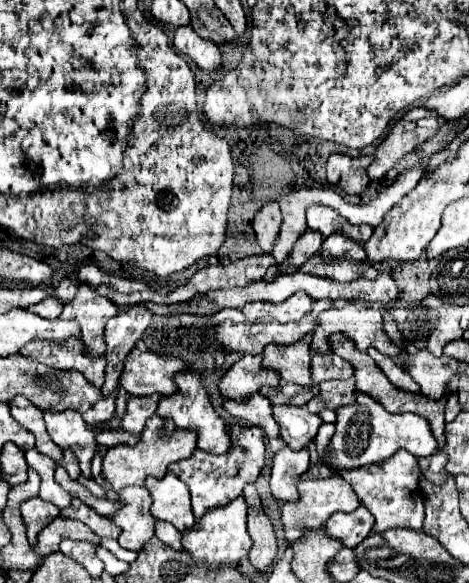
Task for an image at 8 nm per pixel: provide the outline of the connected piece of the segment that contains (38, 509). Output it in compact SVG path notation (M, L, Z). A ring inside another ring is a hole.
M35 497L21 505L21 515L27 527L27 539L31 545L37 543L37 535L59 515L59 509L51 503L43 503L43 499Z

